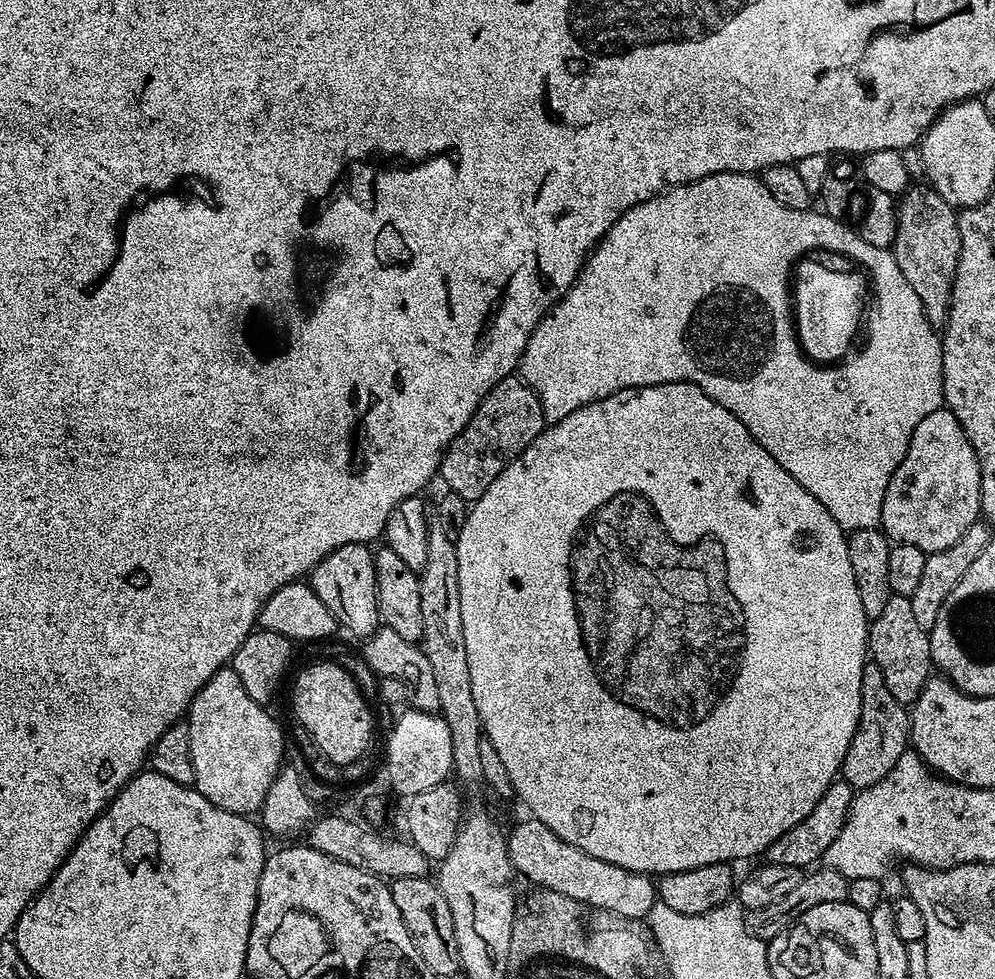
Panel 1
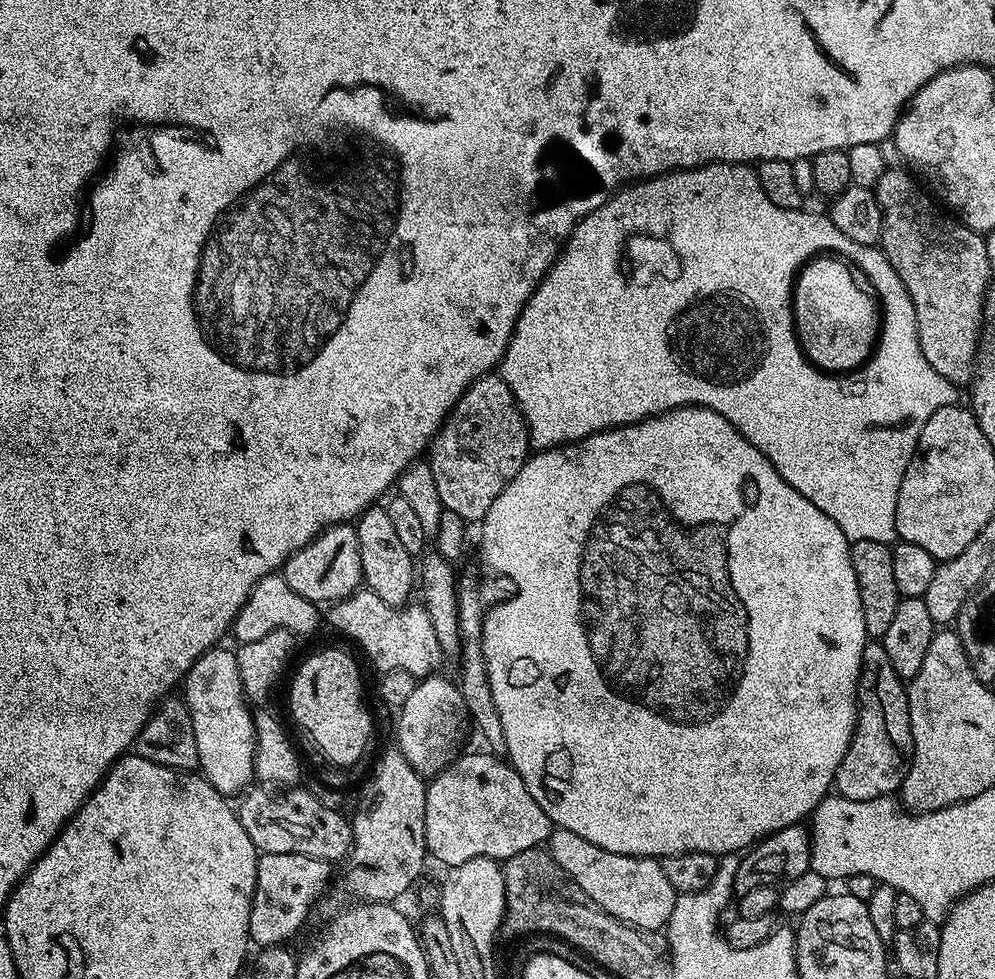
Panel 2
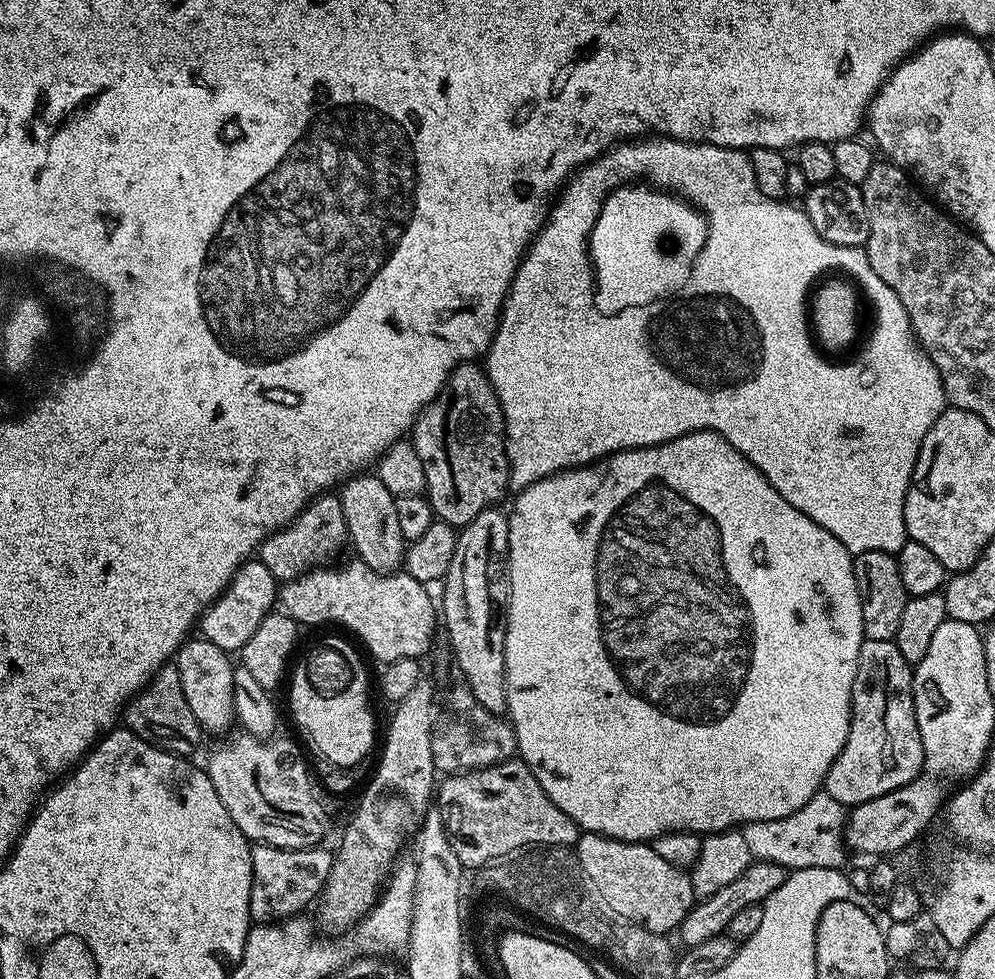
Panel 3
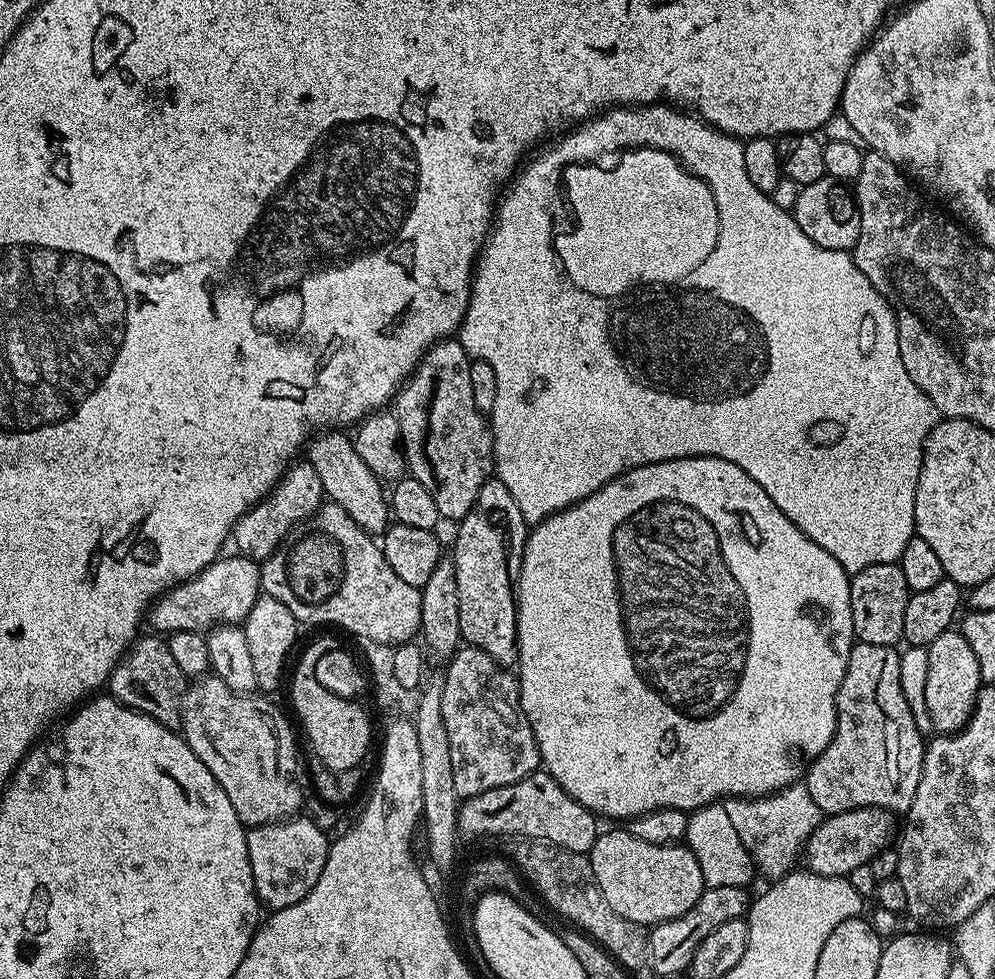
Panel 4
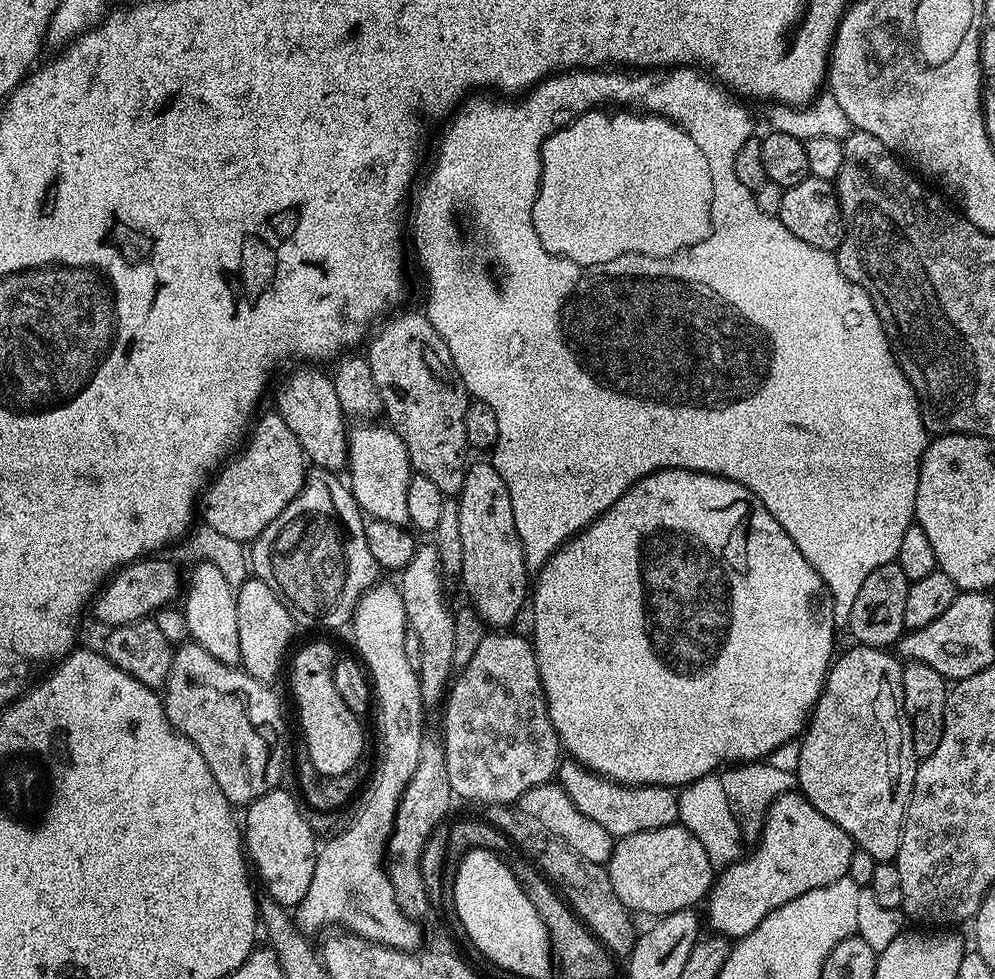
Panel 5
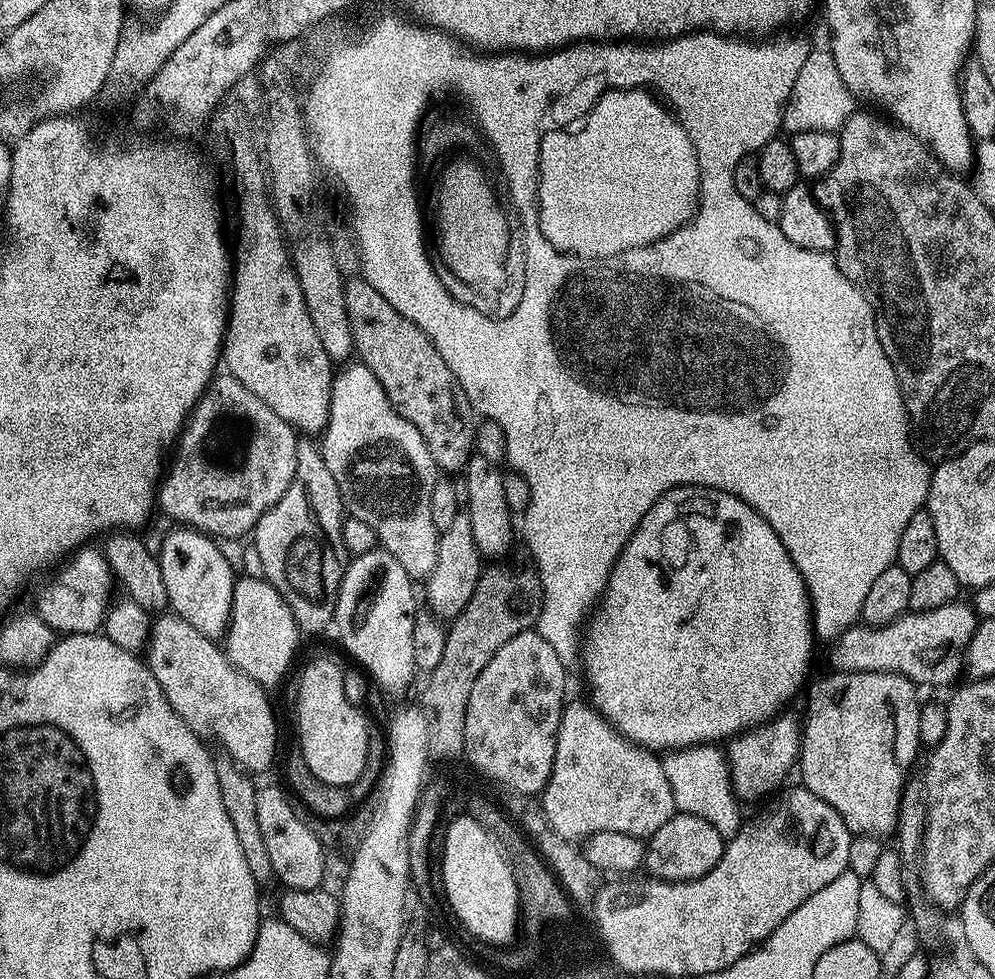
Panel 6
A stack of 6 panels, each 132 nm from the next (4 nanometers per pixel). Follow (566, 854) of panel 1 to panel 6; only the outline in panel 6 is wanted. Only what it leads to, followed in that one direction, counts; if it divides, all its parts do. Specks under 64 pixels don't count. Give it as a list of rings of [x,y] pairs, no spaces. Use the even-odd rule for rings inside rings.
[[[677,812],[666,822],[666,826],[658,826],[653,836],[647,837],[644,850],[643,867],[648,868],[647,875],[657,880],[683,882],[684,880],[697,880],[702,878],[714,866],[718,866],[718,858],[722,858],[726,837],[718,834],[706,818]]]

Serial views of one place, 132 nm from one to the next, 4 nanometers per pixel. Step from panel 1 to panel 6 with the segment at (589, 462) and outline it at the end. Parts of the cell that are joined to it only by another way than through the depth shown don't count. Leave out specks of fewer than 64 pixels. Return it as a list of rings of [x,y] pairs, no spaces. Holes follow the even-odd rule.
[[[691,484],[671,488],[666,494],[659,496],[628,539],[628,545],[613,562],[608,587],[586,624],[582,660],[584,656],[584,672],[588,675],[588,688],[592,691],[592,707],[632,743],[657,754],[667,754],[673,750],[694,748],[698,744],[727,741],[781,715],[783,708],[780,707],[800,687],[805,687],[804,679],[807,678],[808,667],[812,664],[812,644],[814,645],[814,621],[808,591],[802,582],[802,574],[798,574],[798,566],[794,566],[786,546],[782,546],[778,534],[774,534],[770,522],[766,522],[766,518],[759,516],[746,502],[722,490]]]

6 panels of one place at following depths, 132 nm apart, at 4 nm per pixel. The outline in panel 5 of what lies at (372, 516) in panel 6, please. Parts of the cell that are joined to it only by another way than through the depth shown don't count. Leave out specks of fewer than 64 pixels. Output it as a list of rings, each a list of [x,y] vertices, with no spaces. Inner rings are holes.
[[[376,422],[357,423],[360,425],[349,431],[346,483],[365,517],[404,526],[408,524],[406,490],[412,481],[414,469],[406,446],[395,428],[384,422],[372,423]]]

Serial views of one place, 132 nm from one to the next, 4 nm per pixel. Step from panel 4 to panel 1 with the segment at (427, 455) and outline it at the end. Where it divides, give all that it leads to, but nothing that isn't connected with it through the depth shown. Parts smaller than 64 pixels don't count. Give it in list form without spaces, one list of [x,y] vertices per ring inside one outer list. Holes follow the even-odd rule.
[[[510,375],[498,382],[486,398],[482,398],[478,410],[474,410],[474,418],[466,422],[454,442],[444,449],[438,474],[446,478],[450,490],[454,490],[454,494],[463,500],[471,502],[482,498],[490,482],[494,482],[504,467],[515,456],[522,454],[522,450],[526,450],[526,446],[530,446],[530,442],[534,442],[545,427],[544,411],[534,389],[524,383],[519,375]]]

